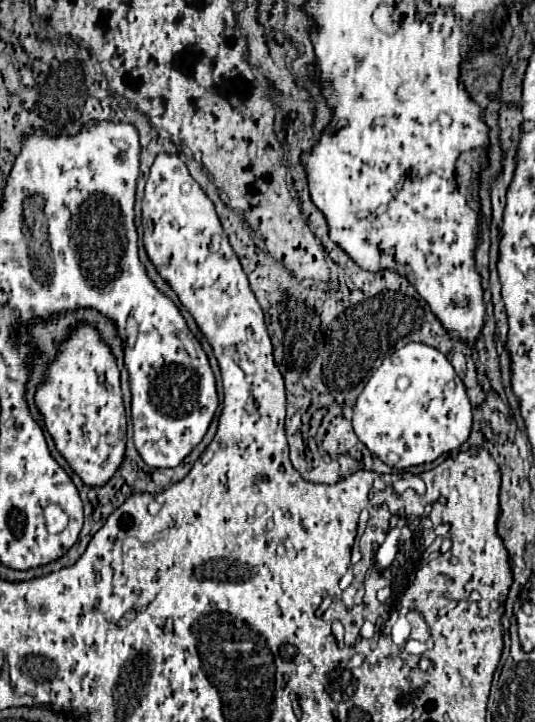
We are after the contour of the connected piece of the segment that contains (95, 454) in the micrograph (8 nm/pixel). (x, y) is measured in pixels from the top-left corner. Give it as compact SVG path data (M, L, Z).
M87 323L77 325L73 335L61 343L57 359L49 365L44 382L35 394L35 403L42 414L47 431L51 433L55 447L73 467L73 471L83 479L87 485L105 485L113 473L119 469L123 455L125 455L125 433L127 417L123 407L123 395L119 387L119 369L115 365L115 357L111 349L101 341L99 331L89 327Z

